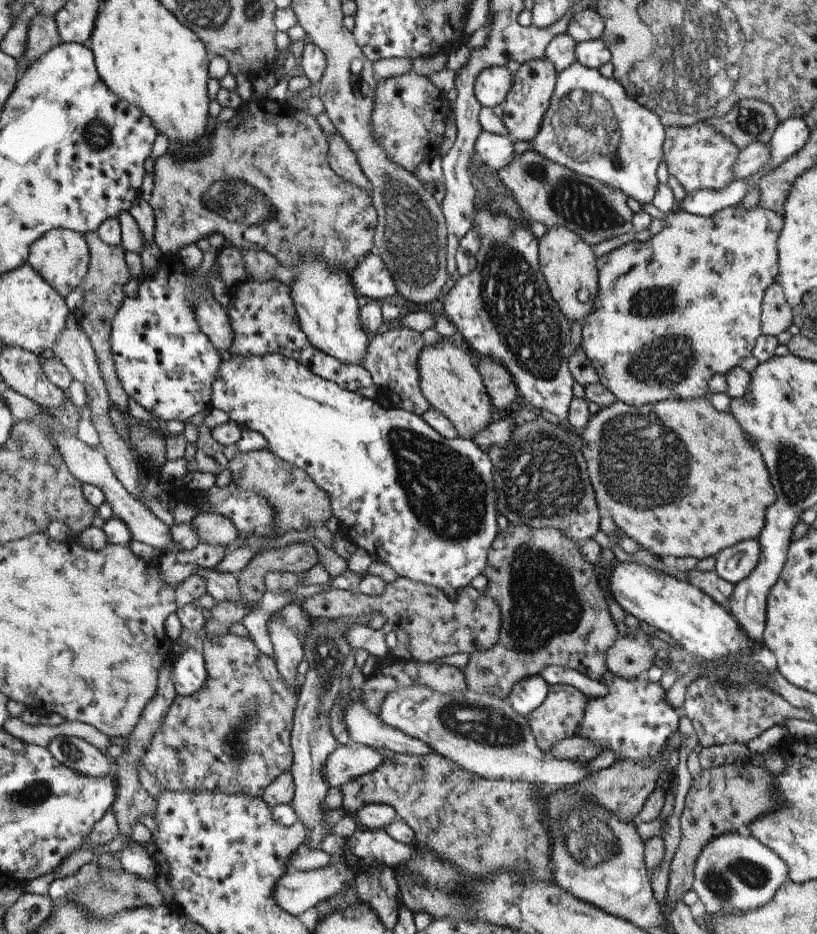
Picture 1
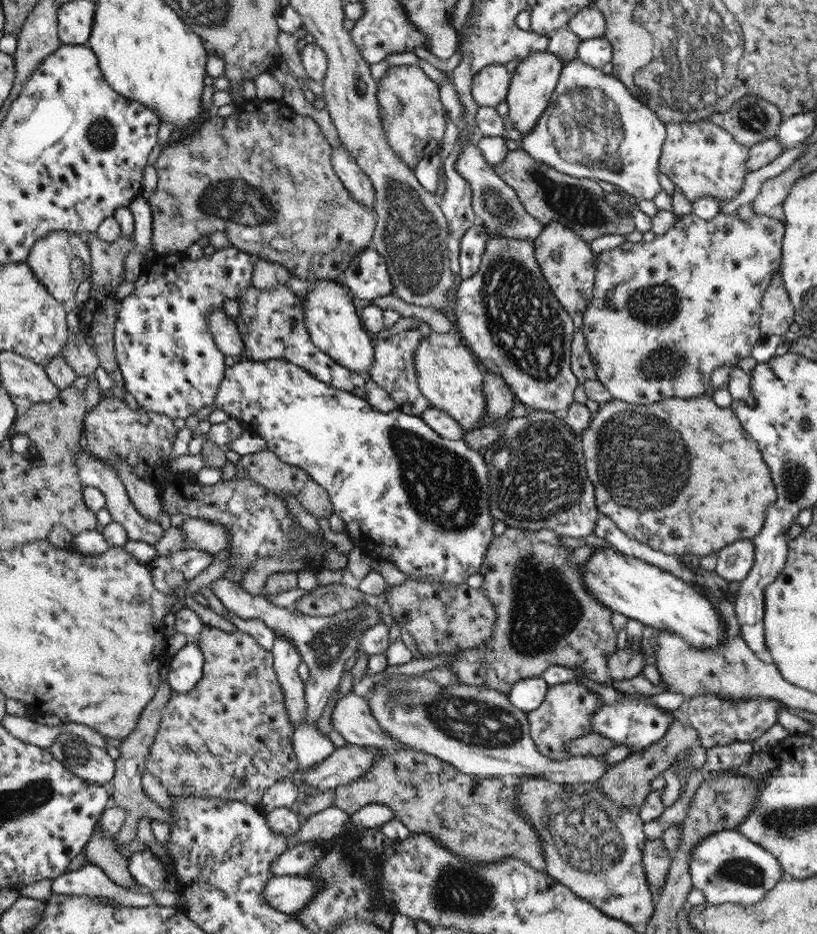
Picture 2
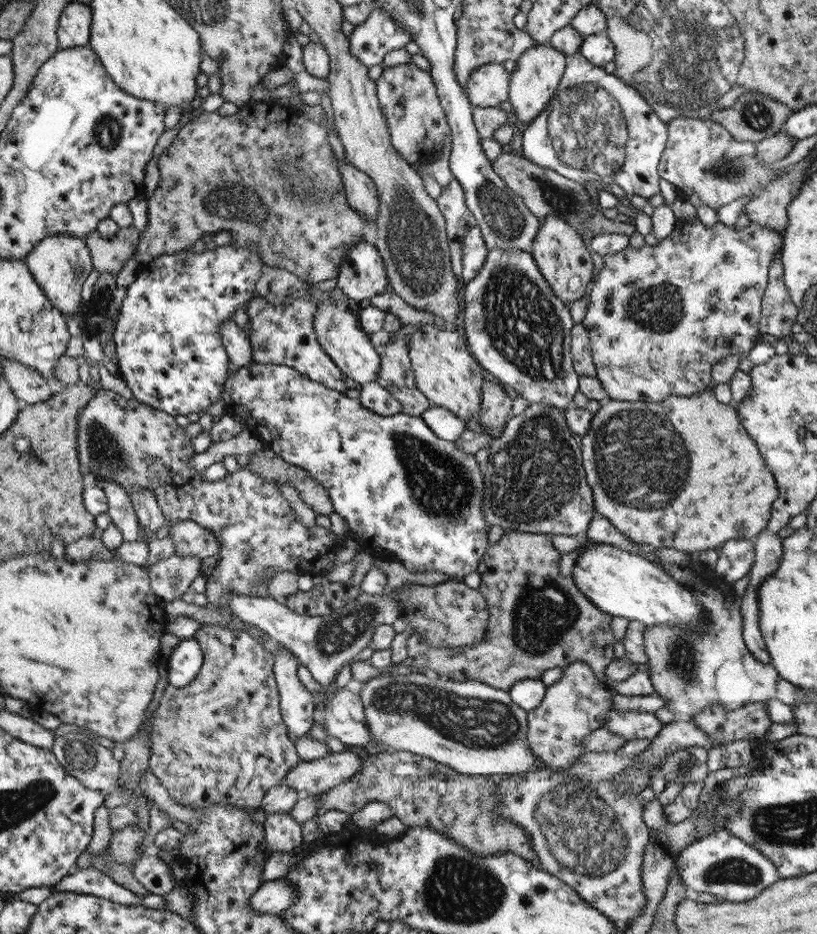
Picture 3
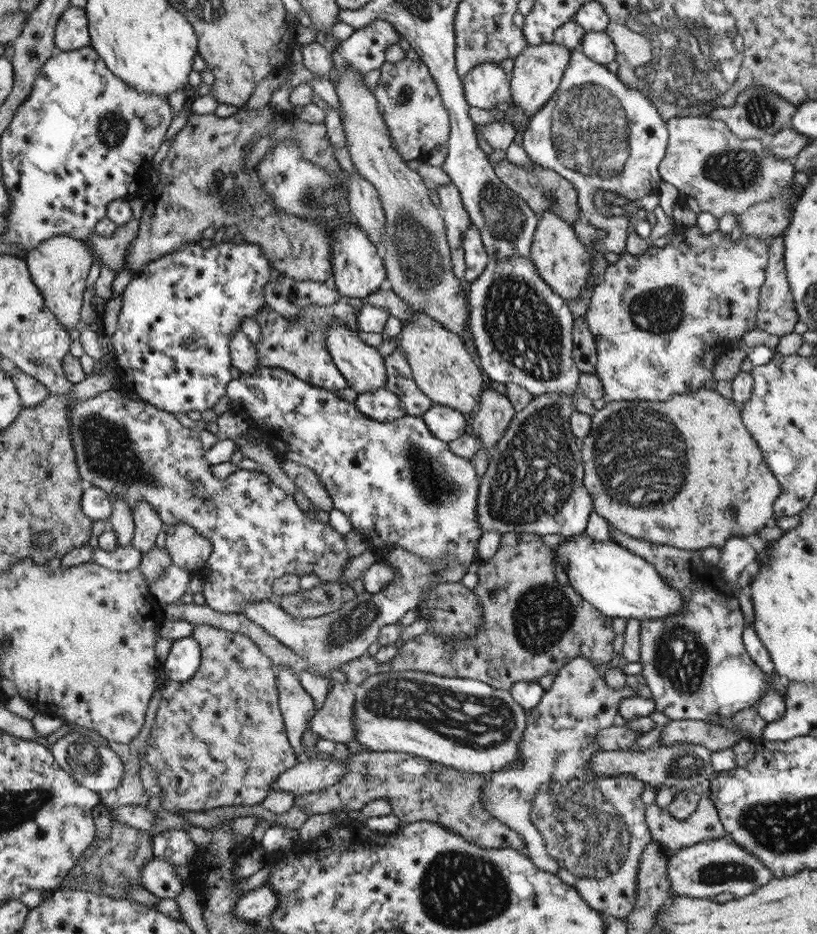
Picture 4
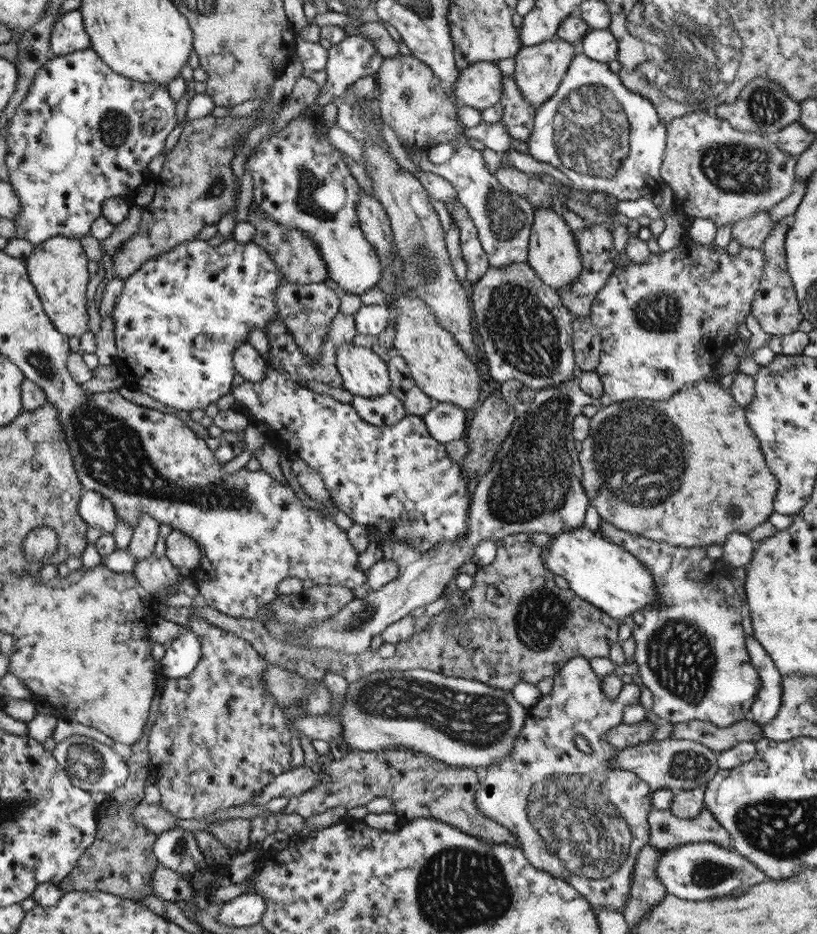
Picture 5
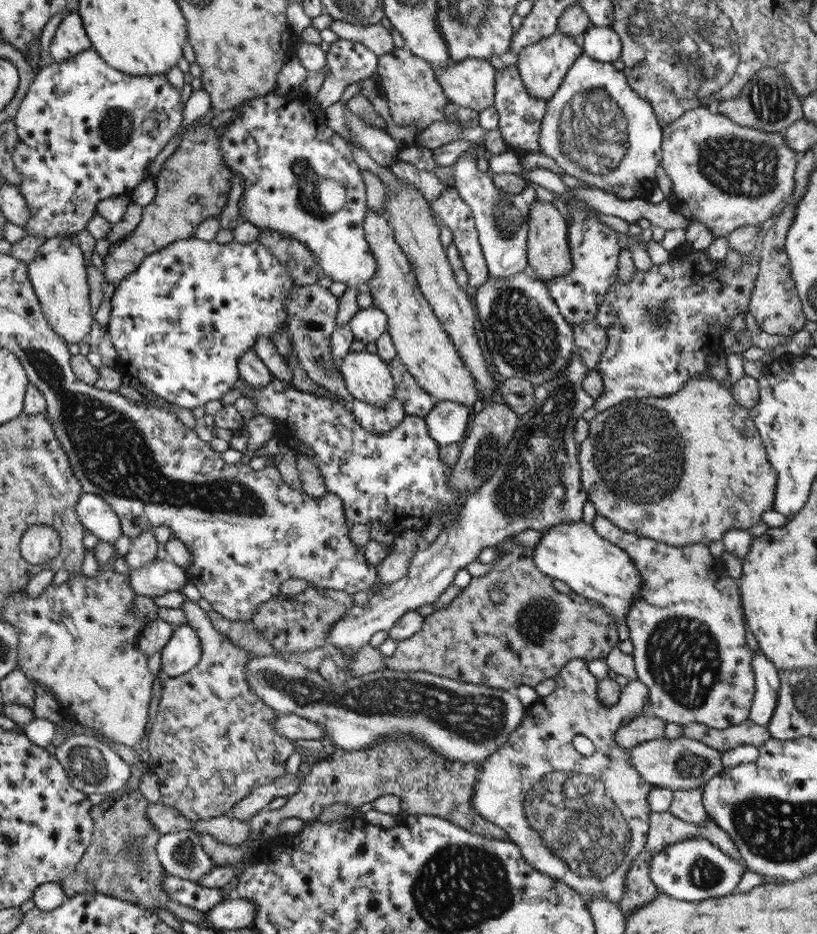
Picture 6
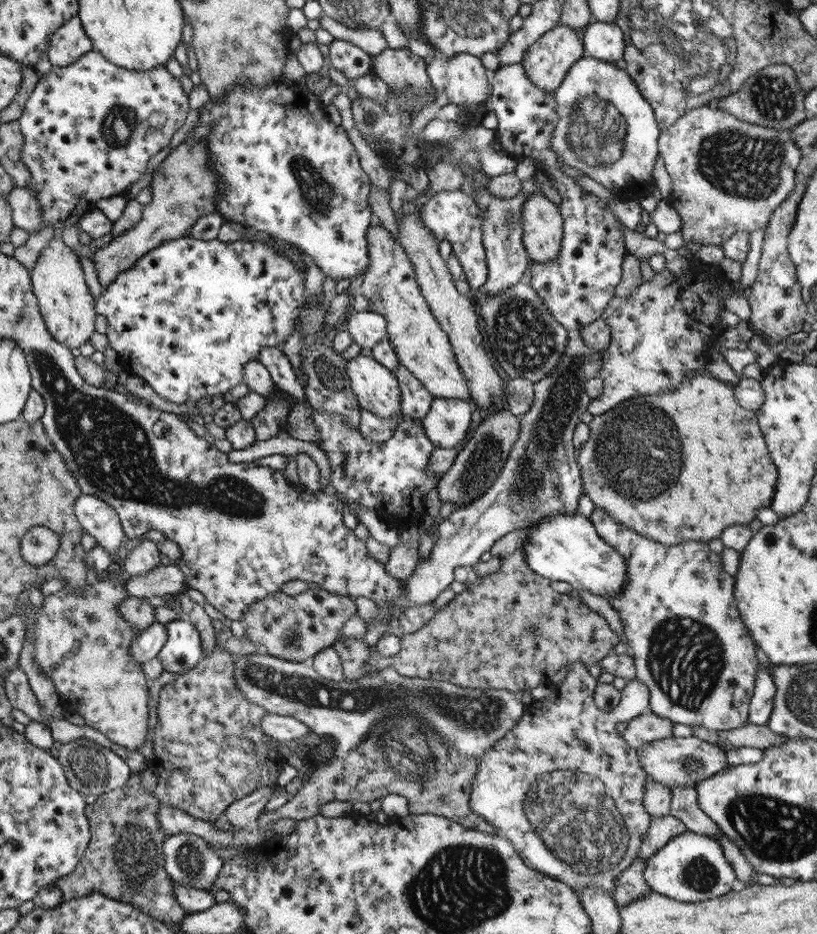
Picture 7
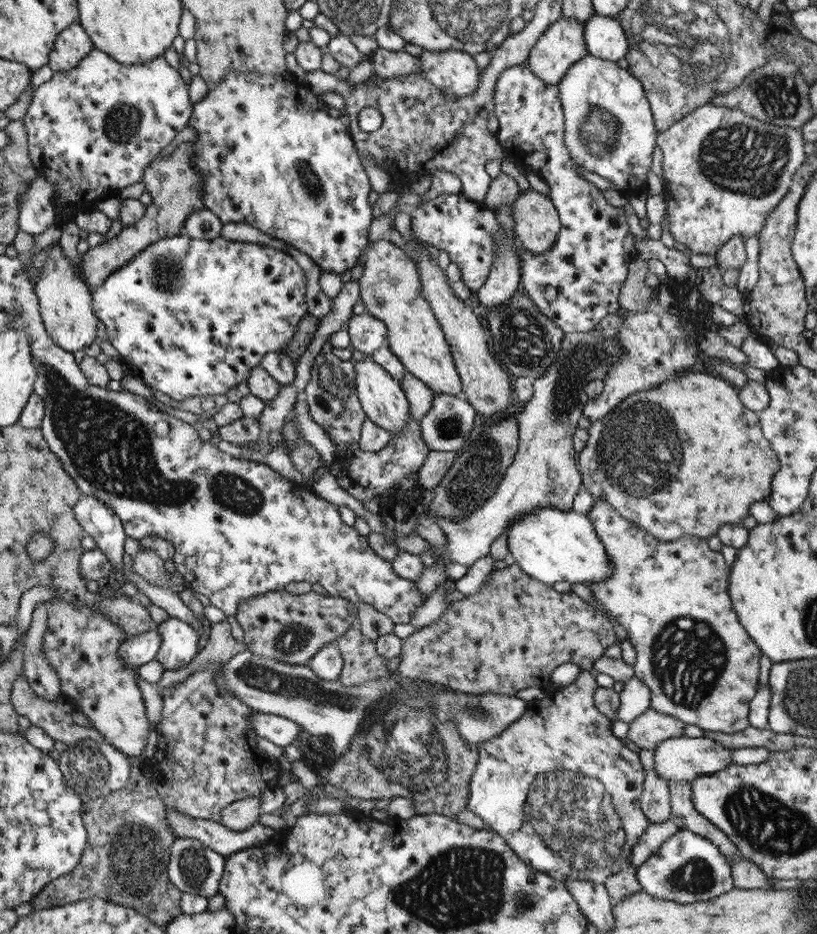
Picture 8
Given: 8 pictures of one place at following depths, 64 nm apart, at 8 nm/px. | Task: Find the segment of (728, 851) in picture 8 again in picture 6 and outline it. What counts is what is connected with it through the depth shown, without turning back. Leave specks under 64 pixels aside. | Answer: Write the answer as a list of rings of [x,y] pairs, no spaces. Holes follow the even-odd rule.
[[[702,787],[676,791],[673,793],[670,812],[672,815],[696,825],[696,827],[702,827],[709,818],[708,814],[705,814],[705,808],[702,804],[702,793]]]

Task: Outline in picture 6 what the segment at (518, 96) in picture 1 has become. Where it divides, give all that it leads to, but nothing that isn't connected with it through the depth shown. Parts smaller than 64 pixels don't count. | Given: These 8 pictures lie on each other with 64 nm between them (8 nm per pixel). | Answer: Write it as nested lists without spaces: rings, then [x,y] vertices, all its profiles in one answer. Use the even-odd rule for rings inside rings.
[[[558,30],[537,43],[525,46],[513,62],[519,68],[520,76],[532,96],[548,101],[558,90],[568,69],[583,54],[582,47],[574,37]]]

